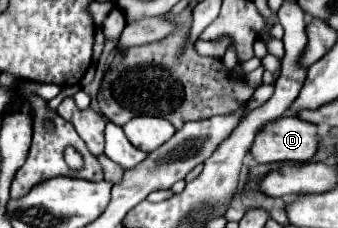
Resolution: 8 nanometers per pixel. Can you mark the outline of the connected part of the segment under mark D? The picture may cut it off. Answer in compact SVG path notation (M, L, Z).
M278 118L250 148L256 162L308 162L318 150L318 126L302 118Z

